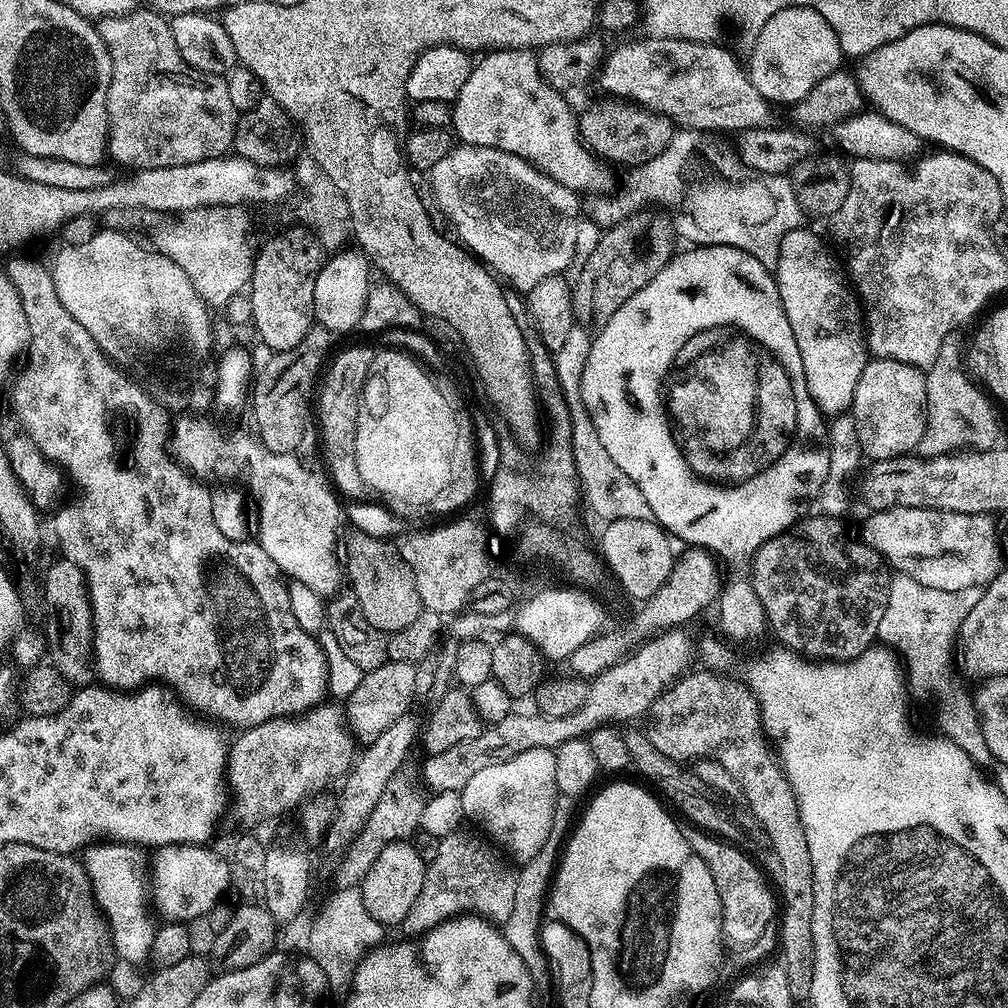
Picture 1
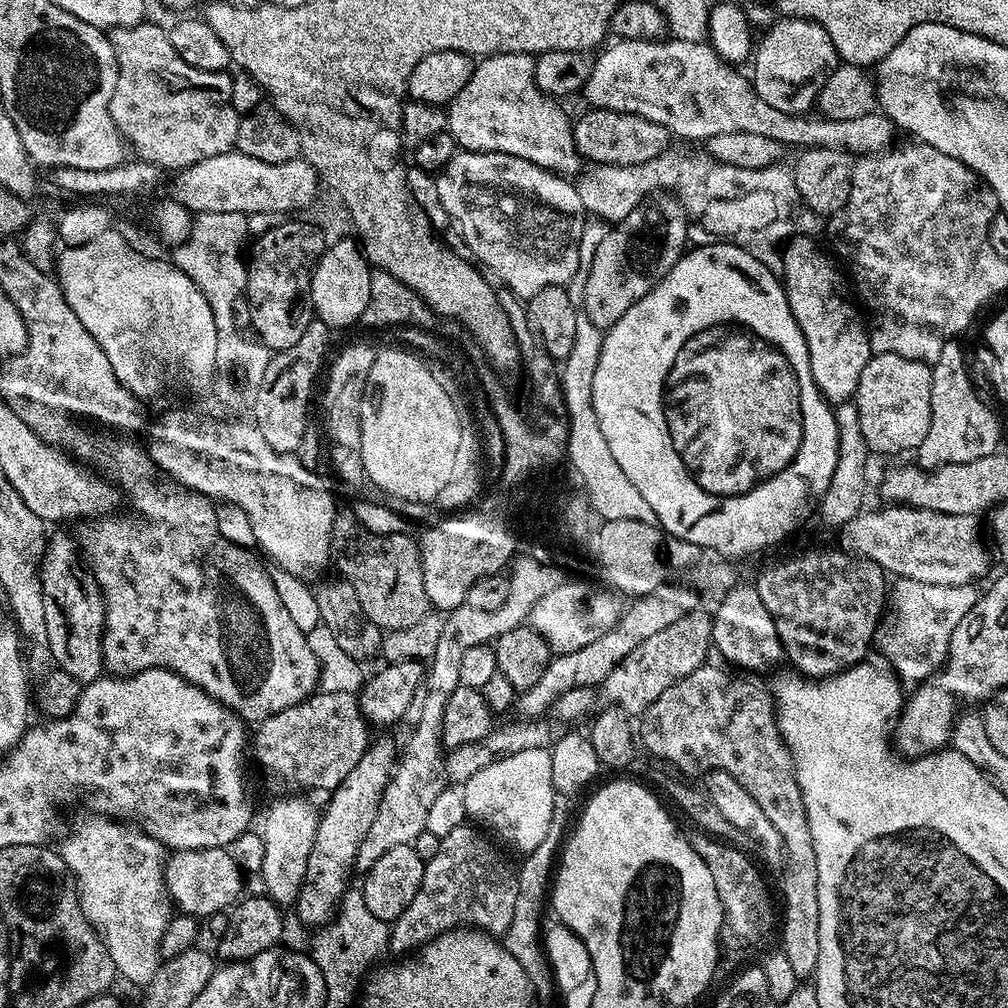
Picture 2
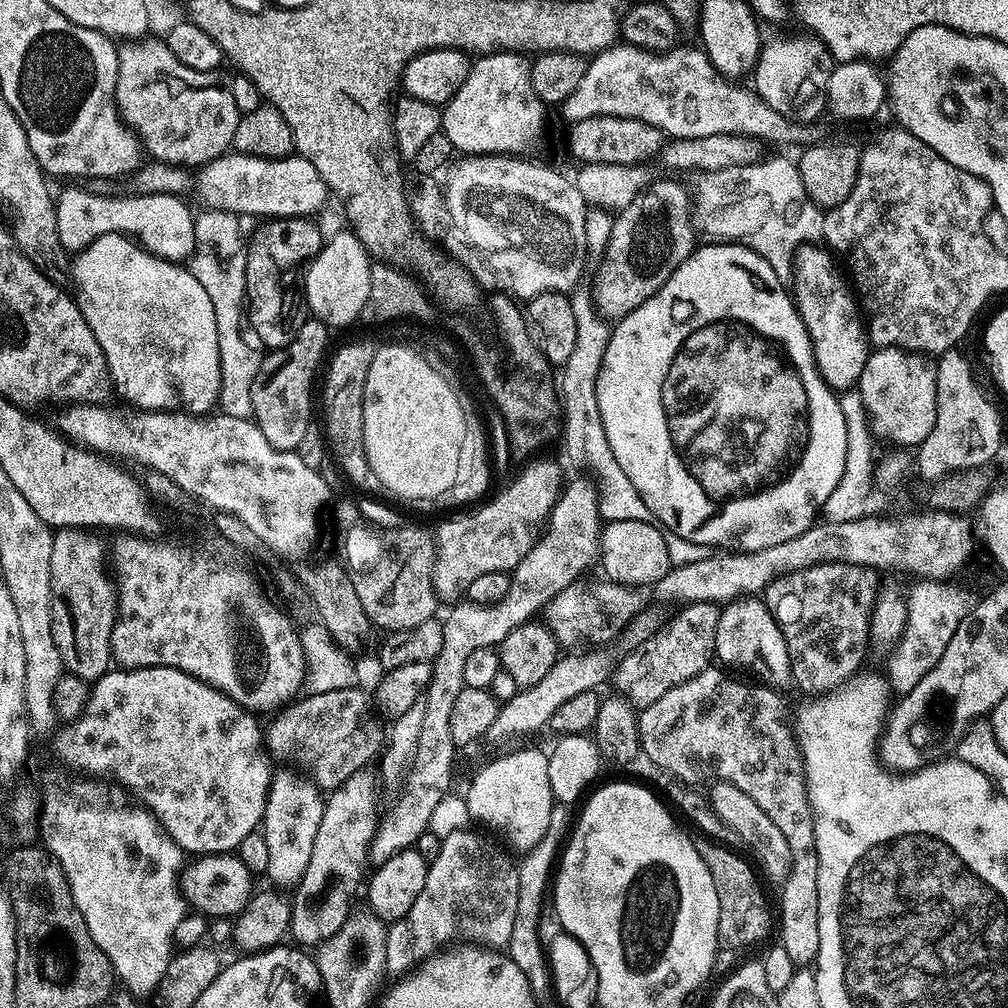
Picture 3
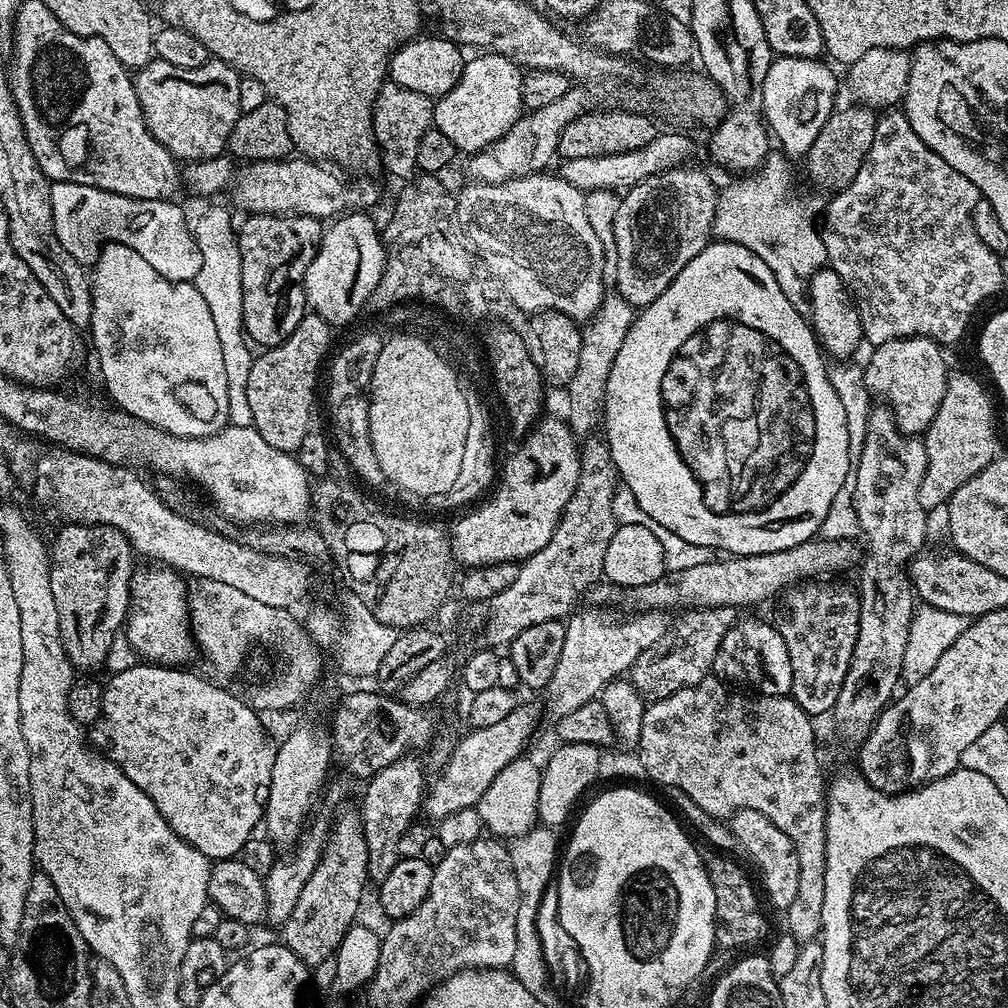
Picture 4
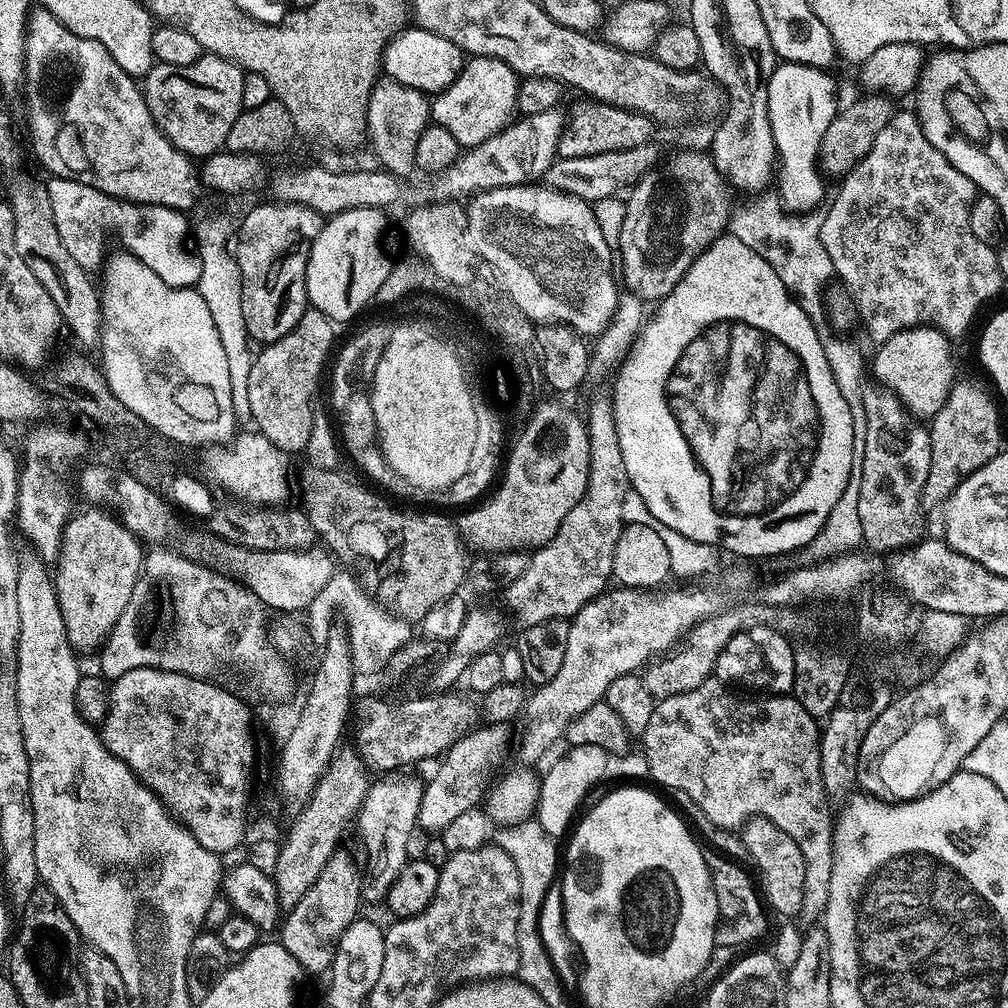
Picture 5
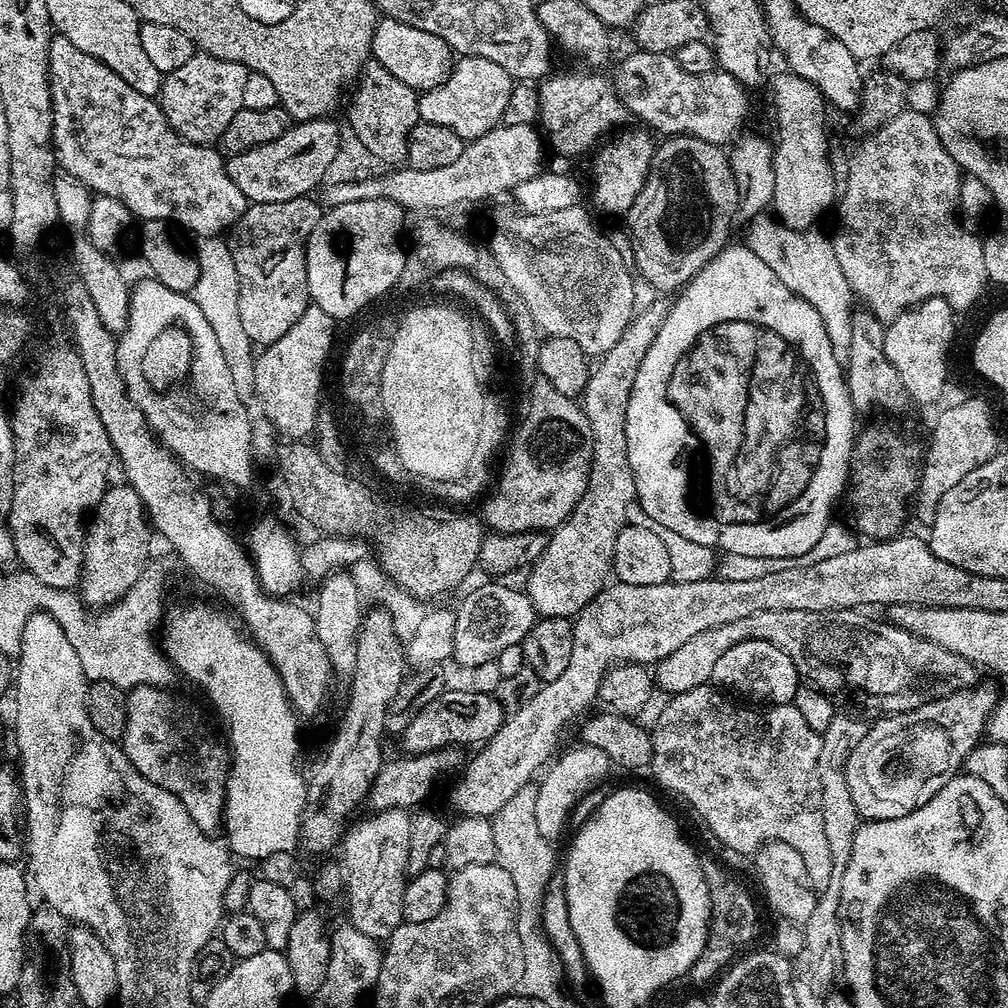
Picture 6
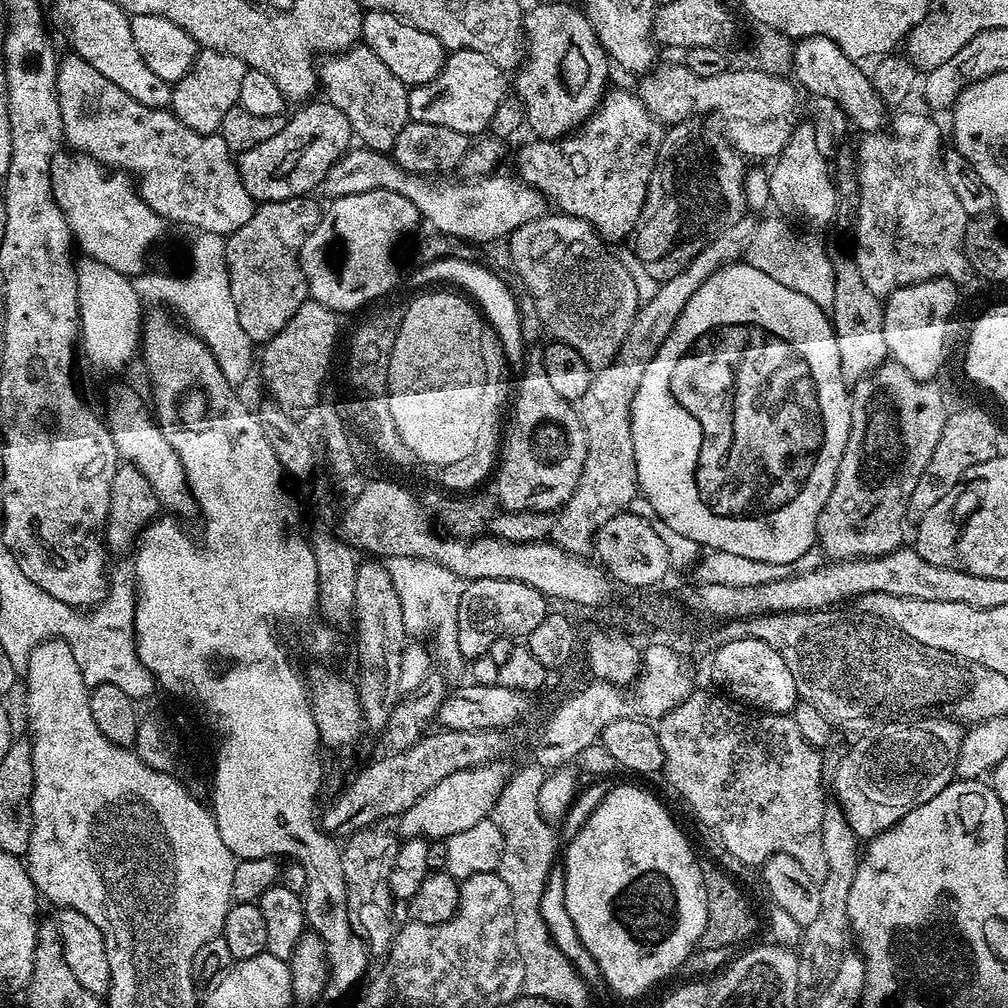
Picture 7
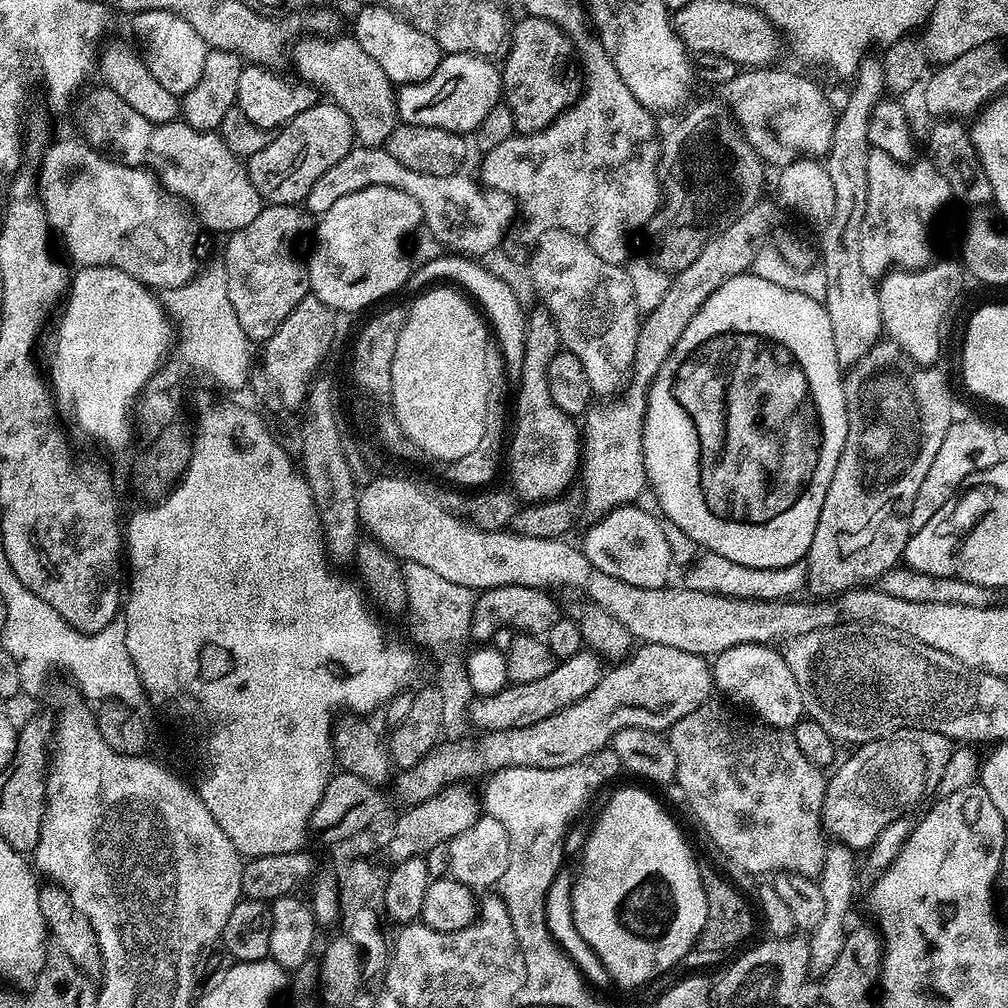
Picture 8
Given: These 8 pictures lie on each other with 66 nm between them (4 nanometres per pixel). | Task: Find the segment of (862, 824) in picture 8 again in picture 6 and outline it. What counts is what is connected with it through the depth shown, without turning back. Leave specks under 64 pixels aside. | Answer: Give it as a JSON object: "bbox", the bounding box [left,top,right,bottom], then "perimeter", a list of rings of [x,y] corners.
{"bbox":[846,686,998,820],"perimeter":[[[973,686],[959,692],[951,692],[937,700],[926,702],[909,712],[885,715],[868,729],[866,738],[852,748],[846,762],[846,782],[850,786],[850,798],[854,798],[856,813],[864,820],[893,820],[902,818],[905,812],[926,806],[946,782],[950,782],[964,767],[964,759],[981,743],[988,727],[988,715],[996,706],[998,692],[992,688]]]}

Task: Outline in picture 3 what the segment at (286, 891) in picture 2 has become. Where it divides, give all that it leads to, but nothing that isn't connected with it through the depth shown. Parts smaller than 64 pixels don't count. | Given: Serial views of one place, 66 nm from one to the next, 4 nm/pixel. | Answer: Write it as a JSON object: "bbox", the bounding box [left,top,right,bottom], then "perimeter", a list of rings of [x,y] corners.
{"bbox":[260,769,325,888],"perimeter":[[[277,769],[268,789],[267,804],[261,820],[260,833],[266,840],[268,866],[265,872],[280,888],[299,883],[310,862],[314,838],[323,816],[325,799],[319,785],[309,776],[294,770]]]}

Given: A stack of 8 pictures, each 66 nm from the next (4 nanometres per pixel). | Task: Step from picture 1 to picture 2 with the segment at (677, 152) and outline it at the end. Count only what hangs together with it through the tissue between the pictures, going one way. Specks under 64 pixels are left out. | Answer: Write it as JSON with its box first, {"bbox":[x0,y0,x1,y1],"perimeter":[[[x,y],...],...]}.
{"bbox":[576,154,675,224],"perimeter":[[[663,154],[650,162],[639,163],[637,166],[614,166],[613,164],[591,165],[577,179],[576,189],[584,210],[606,224],[617,224],[627,214],[638,208],[648,197],[661,190],[673,189],[675,176],[668,157]]]}

